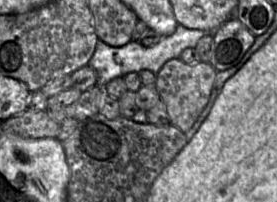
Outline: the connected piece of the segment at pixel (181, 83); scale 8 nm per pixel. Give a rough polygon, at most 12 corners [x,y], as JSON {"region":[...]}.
{"region":[[168,60],[155,86],[184,133],[209,100],[217,71],[208,62]]}

